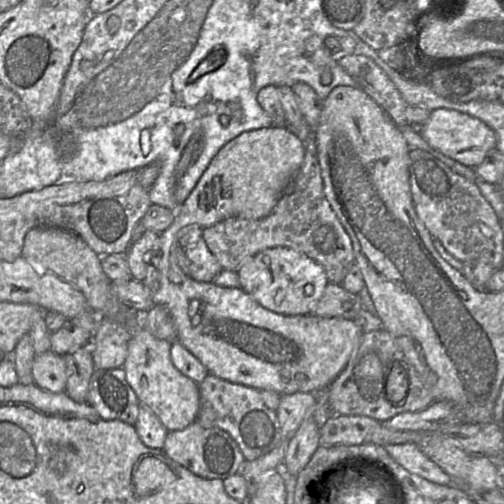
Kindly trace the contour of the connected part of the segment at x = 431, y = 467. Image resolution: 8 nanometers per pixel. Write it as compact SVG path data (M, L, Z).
M414 443L389 444L389 455L409 472L443 486L454 486L454 480L436 463L430 460Z

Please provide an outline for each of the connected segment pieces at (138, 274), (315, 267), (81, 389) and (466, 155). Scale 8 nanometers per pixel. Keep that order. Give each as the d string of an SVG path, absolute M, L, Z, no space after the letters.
M144 231L141 236L132 241L125 257L131 271L132 278L138 282L143 282L146 277L158 269L160 262L160 233Z
M284 247L260 251L248 259L236 273L240 288L245 293L265 309L285 316L310 314L329 284L320 264L301 252Z
M82 347L64 355L67 368L65 392L76 402L87 402L91 376L95 365L91 349Z
M455 110L430 111L428 120L418 129L423 139L432 148L473 169L482 163L489 151L496 148L496 135L488 125L477 118Z

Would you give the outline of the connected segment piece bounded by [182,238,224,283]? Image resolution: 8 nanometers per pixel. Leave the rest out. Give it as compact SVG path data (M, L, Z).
M202 238L194 245L182 249L190 261L190 277L195 281L212 282L213 278L224 269Z

